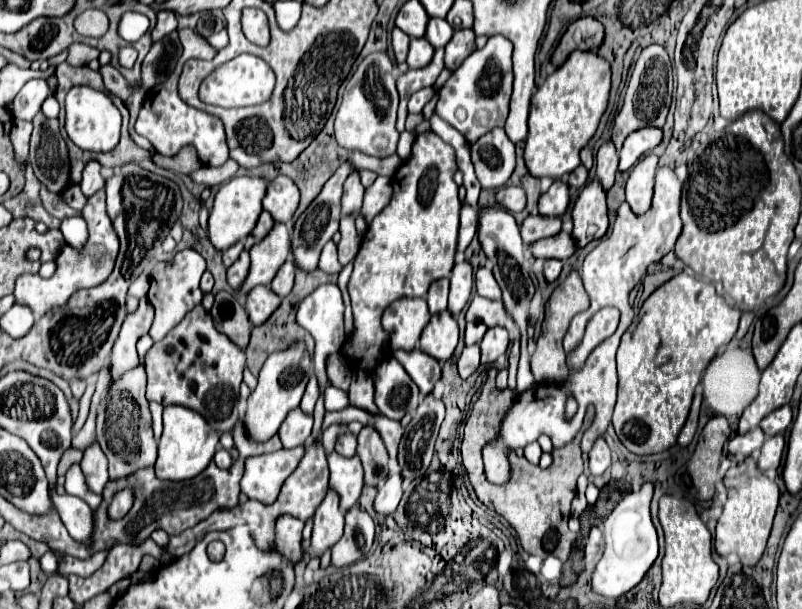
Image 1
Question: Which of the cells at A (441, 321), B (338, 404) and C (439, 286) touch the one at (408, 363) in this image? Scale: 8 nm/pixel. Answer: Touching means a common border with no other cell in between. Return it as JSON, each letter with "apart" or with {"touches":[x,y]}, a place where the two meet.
{"A":{"touches":[428,354]},"B":"apart","C":"apart"}

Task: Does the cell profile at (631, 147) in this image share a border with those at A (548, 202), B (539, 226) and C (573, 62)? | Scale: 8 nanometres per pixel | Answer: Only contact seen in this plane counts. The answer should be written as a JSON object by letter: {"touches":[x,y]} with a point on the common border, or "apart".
{"A":"apart","B":"apart","C":"apart"}

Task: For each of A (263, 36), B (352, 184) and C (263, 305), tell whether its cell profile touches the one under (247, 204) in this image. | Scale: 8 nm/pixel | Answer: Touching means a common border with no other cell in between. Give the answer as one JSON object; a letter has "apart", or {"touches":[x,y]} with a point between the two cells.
{"A":"apart","B":"apart","C":"apart"}

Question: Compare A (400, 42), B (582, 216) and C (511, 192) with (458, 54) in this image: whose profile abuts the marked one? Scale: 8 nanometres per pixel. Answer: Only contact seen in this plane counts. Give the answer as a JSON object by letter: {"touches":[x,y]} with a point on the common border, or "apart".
{"A":"apart","B":"apart","C":"apart"}

